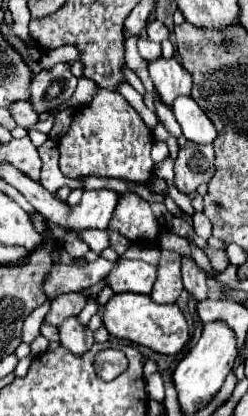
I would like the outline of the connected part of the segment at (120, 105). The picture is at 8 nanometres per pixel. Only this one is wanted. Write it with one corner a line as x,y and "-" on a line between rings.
97,90
93,100
77,110
69,134
59,140
59,166
67,178
103,176
147,184
153,176
151,148
151,130
143,124
135,108
119,92

